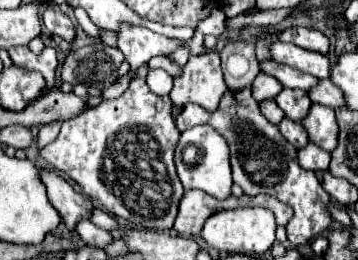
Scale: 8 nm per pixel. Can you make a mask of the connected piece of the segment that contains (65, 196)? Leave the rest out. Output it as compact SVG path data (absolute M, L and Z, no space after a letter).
M40 168L40 180L46 186L46 194L50 204L60 212L60 216L64 218L66 226L74 232L74 226L80 218L88 218L92 204L90 200L86 200L80 192L76 192L62 176L58 176L56 172L44 170Z

